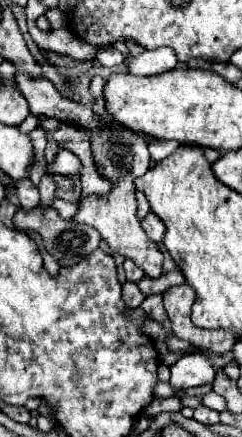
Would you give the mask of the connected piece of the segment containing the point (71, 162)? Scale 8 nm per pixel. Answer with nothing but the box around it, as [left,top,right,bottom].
[47,149,82,174]

